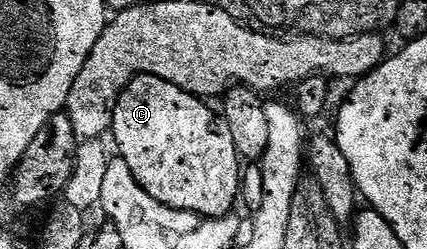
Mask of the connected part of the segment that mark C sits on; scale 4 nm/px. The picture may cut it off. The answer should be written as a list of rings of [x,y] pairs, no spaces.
[[[136,75],[134,81],[119,94],[119,100],[115,102],[115,110],[111,112],[110,134],[115,135],[115,143],[119,146],[118,158],[123,159],[125,165],[129,165],[129,169],[141,185],[141,189],[145,189],[145,193],[149,193],[149,197],[153,197],[153,201],[161,201],[161,205],[169,205],[178,211],[192,211],[193,214],[201,215],[205,219],[220,219],[221,216],[230,215],[236,210],[235,198],[239,195],[239,163],[241,164],[241,157],[233,145],[233,137],[229,134],[229,125],[223,119],[222,114],[215,112],[214,115],[203,103],[206,102],[200,96],[190,95],[188,91],[182,91],[180,87],[165,81],[161,77]]]

